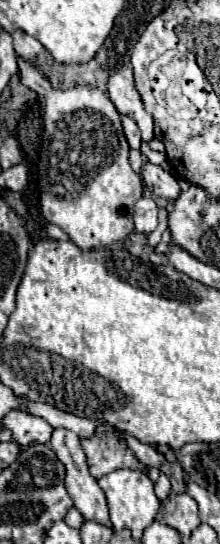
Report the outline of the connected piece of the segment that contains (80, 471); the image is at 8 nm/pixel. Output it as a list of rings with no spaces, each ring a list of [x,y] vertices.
[[[56,428],[52,432],[52,438],[50,438],[50,446],[54,450],[54,454],[58,456],[58,460],[64,464],[66,468],[66,490],[68,494],[72,496],[74,500],[74,506],[80,510],[80,514],[84,516],[84,520],[92,520],[92,522],[98,522],[98,524],[104,524],[104,526],[112,526],[110,520],[108,520],[108,506],[106,506],[106,498],[104,498],[104,492],[102,488],[98,486],[96,478],[90,474],[88,470],[88,464],[86,464],[86,454],[84,454],[84,448],[80,444],[80,438],[66,430],[66,428]]]

